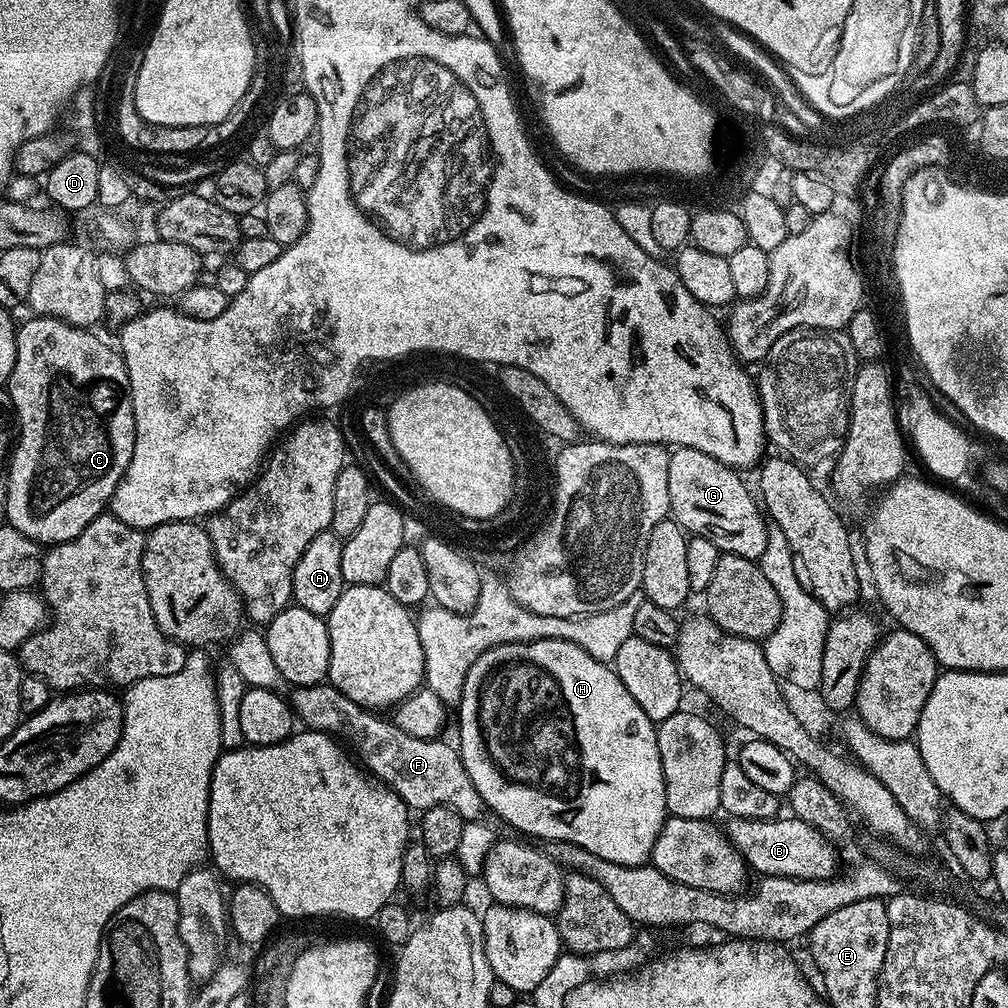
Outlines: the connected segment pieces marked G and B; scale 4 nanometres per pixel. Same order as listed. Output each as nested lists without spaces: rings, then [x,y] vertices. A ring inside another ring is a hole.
[[[676,448],[668,457],[670,462],[670,516],[675,520],[685,533],[710,538],[714,546],[720,548],[721,553],[729,552],[738,554],[747,560],[759,561],[766,550],[766,538],[768,537],[769,521],[758,503],[757,497],[744,485],[744,480],[737,469],[726,466],[710,454],[702,454],[702,450],[693,448]]]
[[[791,814],[784,815],[771,820],[734,816],[727,821],[727,838],[738,850],[745,865],[753,873],[760,872],[761,877],[789,876],[799,880],[828,880],[837,875],[837,845],[823,836],[810,822],[802,822]]]

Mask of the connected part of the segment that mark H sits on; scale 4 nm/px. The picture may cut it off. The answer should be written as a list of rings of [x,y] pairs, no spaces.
[[[542,638],[521,644],[495,644],[476,659],[474,666],[470,666],[464,679],[464,688],[460,691],[458,707],[460,707],[458,751],[466,766],[466,774],[470,774],[474,790],[482,794],[482,802],[489,813],[501,816],[510,827],[525,832],[520,834],[540,842],[546,840],[574,842],[574,846],[582,846],[582,850],[590,850],[590,854],[598,854],[598,858],[606,858],[606,862],[622,866],[638,868],[649,863],[654,842],[662,830],[664,821],[669,817],[662,758],[658,754],[657,725],[650,718],[646,718],[646,714],[642,714],[642,706],[638,706],[638,702],[630,698],[630,690],[622,686],[615,671],[605,661],[590,658],[590,654],[582,650],[582,646],[558,638]]]

